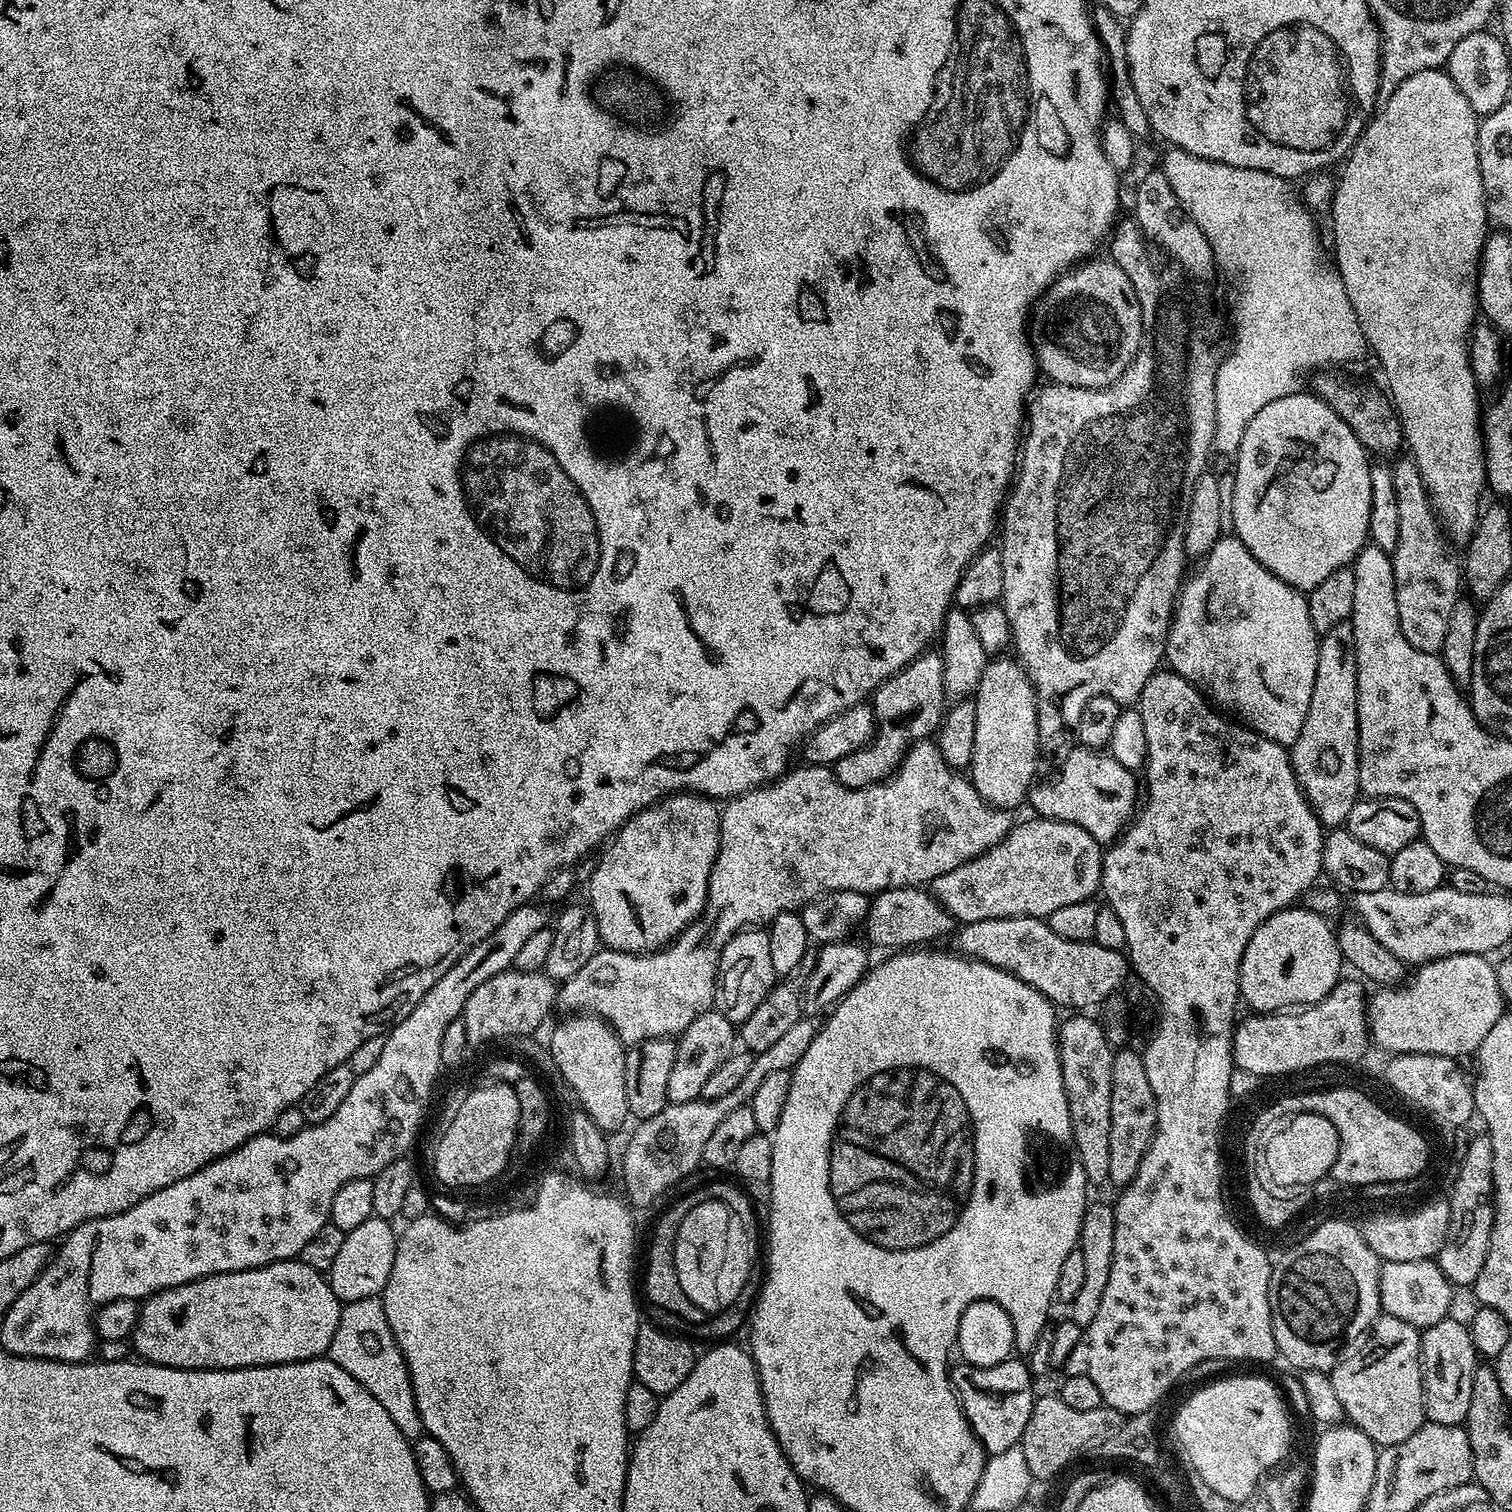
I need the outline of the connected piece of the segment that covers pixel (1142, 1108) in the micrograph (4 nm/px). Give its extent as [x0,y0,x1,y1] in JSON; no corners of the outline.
[1106,1046,1156,1190]

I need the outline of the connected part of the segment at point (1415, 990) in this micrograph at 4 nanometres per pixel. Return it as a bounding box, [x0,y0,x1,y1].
[1368,954,1506,1058]

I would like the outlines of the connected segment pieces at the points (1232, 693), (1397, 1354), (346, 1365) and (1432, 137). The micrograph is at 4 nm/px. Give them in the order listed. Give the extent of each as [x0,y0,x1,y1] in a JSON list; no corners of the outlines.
[[1164,534,1318,746],[1330,1314,1426,1446],[326,1297,425,1442],[1330,70,1490,540]]

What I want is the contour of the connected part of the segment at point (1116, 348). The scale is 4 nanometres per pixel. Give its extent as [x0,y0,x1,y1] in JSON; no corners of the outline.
[1030,258,1144,388]

